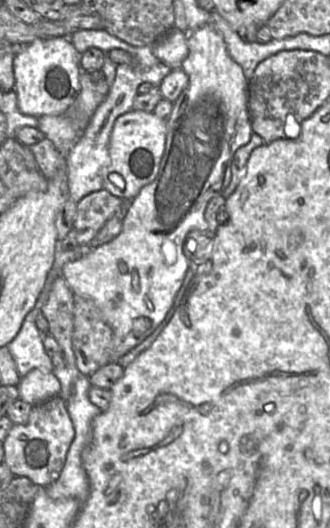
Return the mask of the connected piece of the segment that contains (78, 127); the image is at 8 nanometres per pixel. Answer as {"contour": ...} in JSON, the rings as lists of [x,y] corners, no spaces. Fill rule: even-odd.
{"contour":[[[81,88],[73,104],[60,115],[38,117],[38,128],[66,158],[106,97],[97,90]]]}

